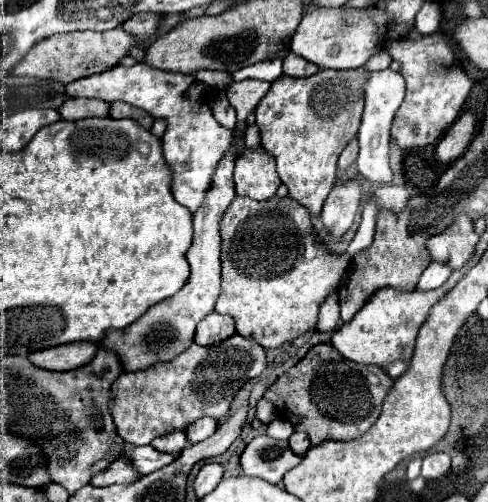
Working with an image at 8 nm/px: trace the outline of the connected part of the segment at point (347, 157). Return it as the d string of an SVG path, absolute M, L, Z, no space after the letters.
M354 137L354 139L346 145L346 149L342 151L342 155L340 155L340 159L338 159L338 169L340 169L340 171L346 171L348 167L352 167L352 165L356 163L356 157L358 157L358 139Z

